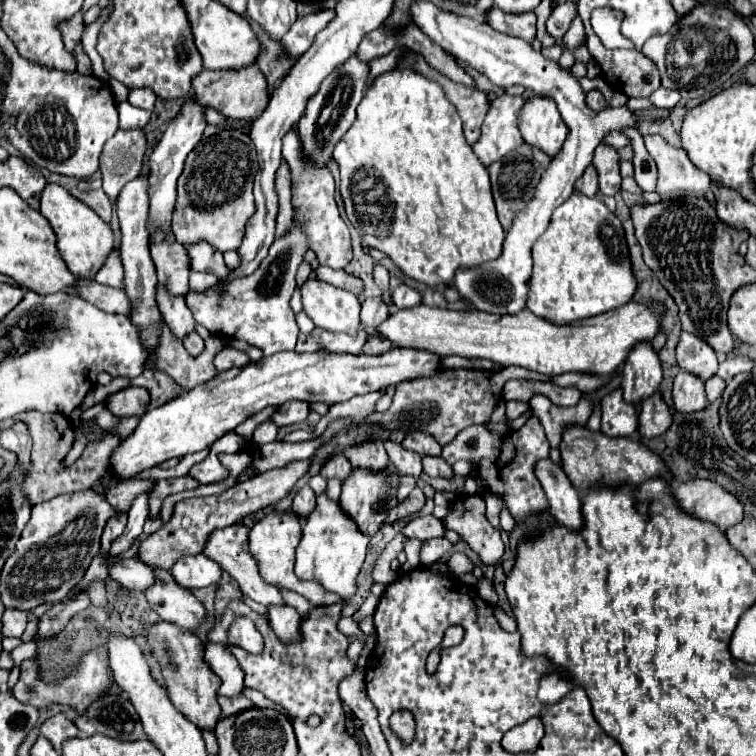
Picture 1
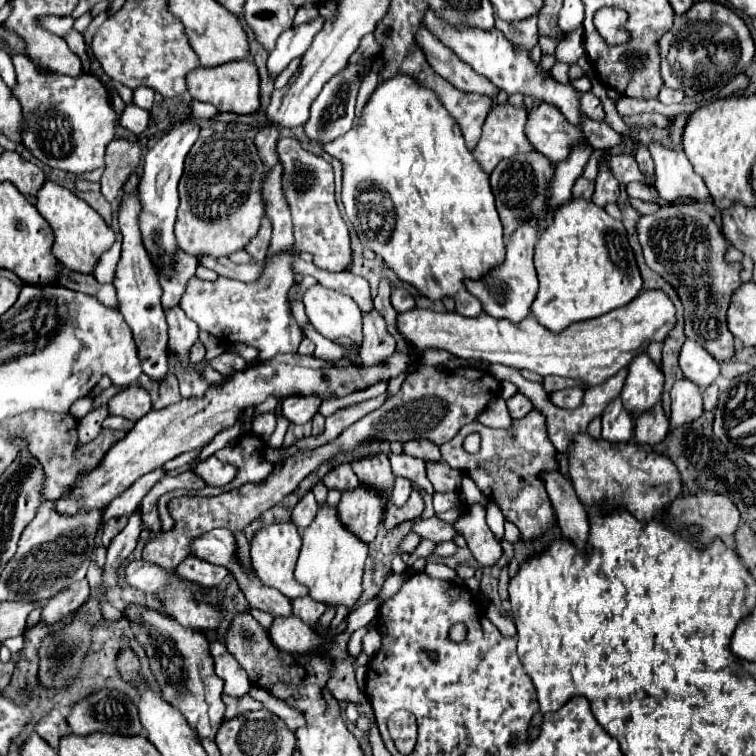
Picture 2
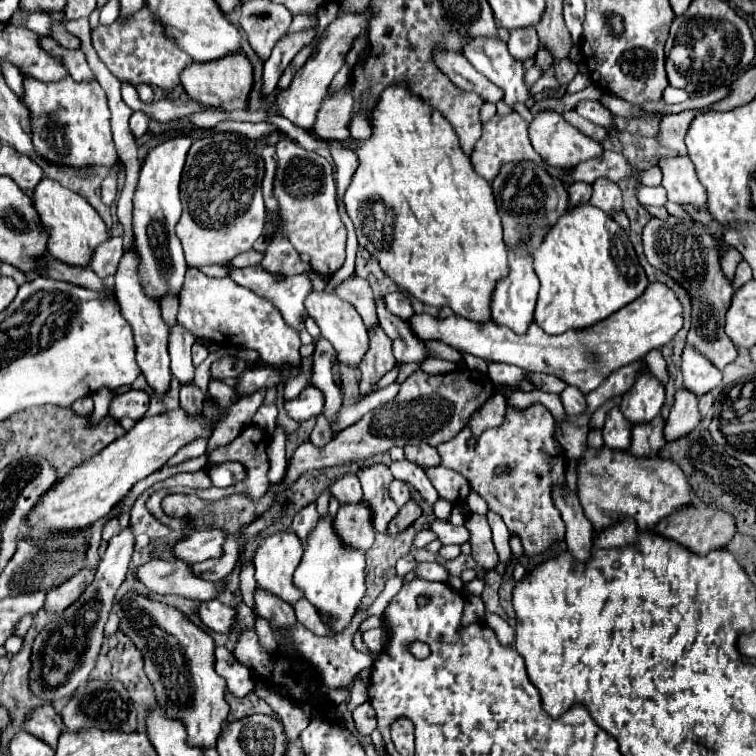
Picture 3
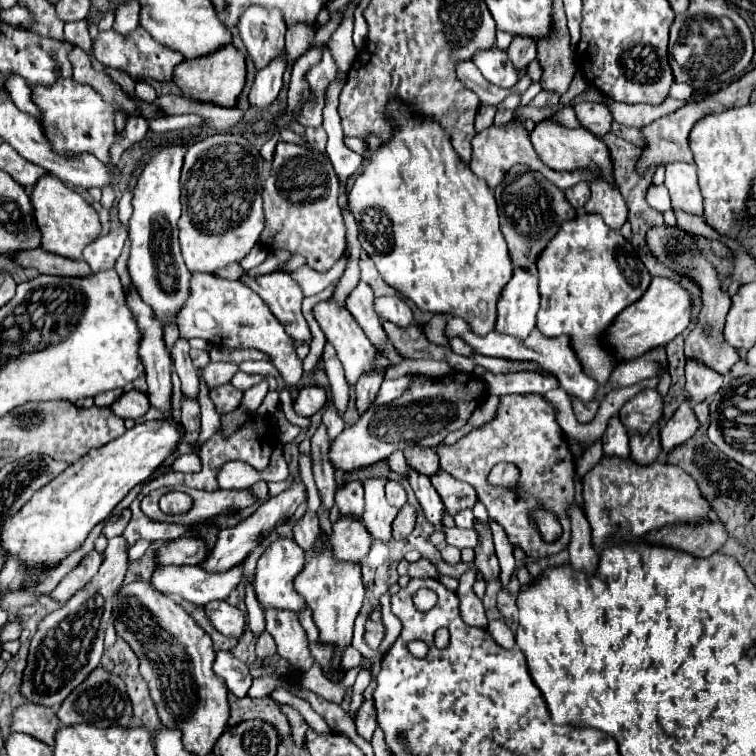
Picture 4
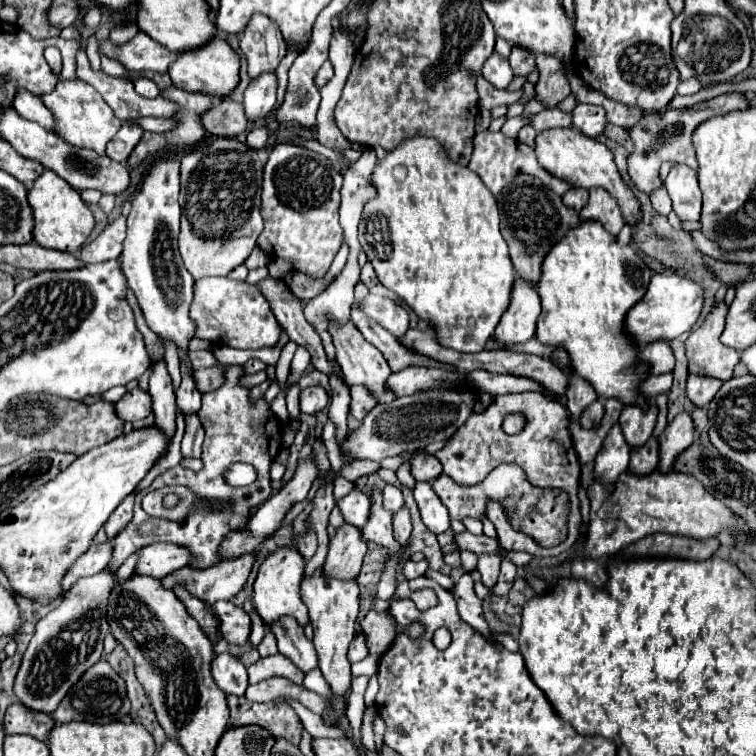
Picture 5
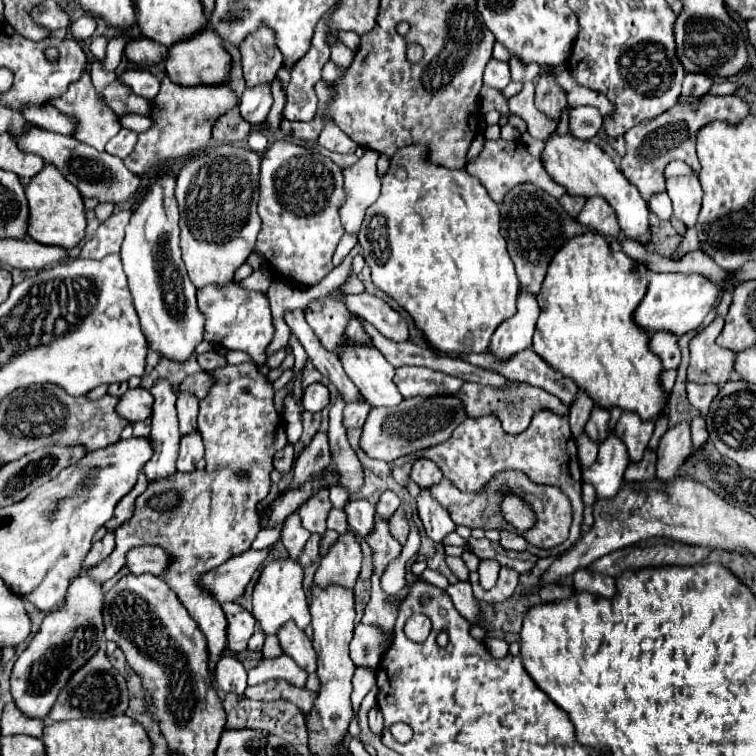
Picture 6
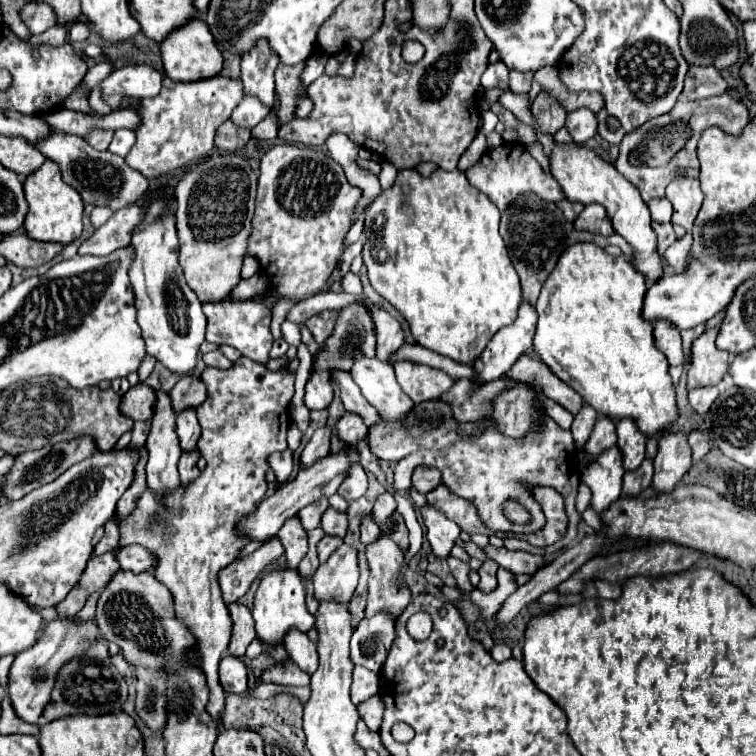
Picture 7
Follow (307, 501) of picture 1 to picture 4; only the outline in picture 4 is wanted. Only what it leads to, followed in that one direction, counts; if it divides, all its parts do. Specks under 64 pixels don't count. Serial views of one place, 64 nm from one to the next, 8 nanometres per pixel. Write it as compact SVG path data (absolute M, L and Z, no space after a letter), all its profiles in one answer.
M308 510L308 512L294 524L294 540L296 540L298 546L302 546L302 548L306 550L306 554L310 554L318 530L320 530L320 526L318 526L318 516L316 516L316 512L312 512L312 510Z

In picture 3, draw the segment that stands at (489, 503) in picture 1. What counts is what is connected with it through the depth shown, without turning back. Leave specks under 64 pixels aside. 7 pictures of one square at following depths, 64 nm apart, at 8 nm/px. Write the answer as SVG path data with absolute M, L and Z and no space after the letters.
M488 512L488 524L492 528L492 536L494 536L494 546L498 550L498 556L502 562L508 562L512 558L512 552L510 552L510 544L508 544L508 538L510 538L510 532L506 528L506 524L502 522L502 518L496 516L496 512Z

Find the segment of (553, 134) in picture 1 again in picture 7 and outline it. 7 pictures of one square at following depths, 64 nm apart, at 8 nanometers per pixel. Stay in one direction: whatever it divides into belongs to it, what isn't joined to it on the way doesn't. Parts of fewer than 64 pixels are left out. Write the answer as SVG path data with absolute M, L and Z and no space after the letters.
M554 142L554 148L550 152L550 174L562 186L570 202L582 202L582 204L598 202L606 208L614 230L620 236L624 236L626 242L634 248L632 262L646 276L650 284L664 274L662 264L660 264L660 254L656 252L656 234L650 226L648 206L640 198L638 188L634 188L634 184L630 184L610 162L602 160L592 148L586 148L582 144Z

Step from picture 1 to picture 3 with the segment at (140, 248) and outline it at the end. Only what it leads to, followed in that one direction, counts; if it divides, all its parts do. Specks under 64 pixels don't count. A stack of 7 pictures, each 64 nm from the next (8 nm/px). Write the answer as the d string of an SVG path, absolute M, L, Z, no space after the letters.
M134 246L128 248L118 264L118 270L114 274L114 290L116 300L120 304L122 316L132 326L134 340L136 340L136 362L146 376L148 384L154 388L154 392L162 394L166 392L172 372L170 372L170 356L168 356L168 324L162 320L160 304L158 300L150 300L146 292L142 292L142 282L138 280L138 252L134 252Z

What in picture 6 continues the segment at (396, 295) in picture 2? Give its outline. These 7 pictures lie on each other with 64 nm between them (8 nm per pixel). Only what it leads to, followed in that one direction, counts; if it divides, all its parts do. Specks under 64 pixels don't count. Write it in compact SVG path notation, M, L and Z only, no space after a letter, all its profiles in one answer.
M364 292L364 294L348 294L342 300L346 300L346 306L350 312L356 312L366 322L374 324L386 338L392 338L396 342L408 340L408 324L406 320L384 300Z

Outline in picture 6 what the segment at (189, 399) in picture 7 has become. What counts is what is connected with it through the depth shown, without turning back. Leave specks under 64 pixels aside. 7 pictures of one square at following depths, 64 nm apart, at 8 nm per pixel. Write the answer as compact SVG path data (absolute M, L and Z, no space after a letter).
M196 372L192 376L188 376L176 390L188 390L192 394L196 394L200 400L208 394L208 390L214 386L214 376L210 372Z

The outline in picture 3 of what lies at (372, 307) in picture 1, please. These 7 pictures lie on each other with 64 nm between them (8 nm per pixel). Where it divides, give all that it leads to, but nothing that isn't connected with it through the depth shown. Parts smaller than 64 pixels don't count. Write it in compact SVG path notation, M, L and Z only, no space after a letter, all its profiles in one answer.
M380 326L368 330L368 338L370 338L370 348L366 352L366 356L362 358L360 370L362 370L362 380L360 380L360 392L368 394L374 384L396 366L394 354L392 354L392 340L384 334L384 330Z

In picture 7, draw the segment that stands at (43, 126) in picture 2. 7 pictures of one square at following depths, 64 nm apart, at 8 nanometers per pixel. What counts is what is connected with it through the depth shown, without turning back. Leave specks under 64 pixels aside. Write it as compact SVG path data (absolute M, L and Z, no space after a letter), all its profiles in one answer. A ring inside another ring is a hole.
M80 82L80 86L74 88L74 92L62 102L62 108L84 112L84 114L94 114L94 110L88 104L88 96L90 96L90 90L84 86L84 82ZM94 128L94 130L90 130L90 132L84 136L84 140L86 140L90 146L94 146L96 150L106 150L108 144L110 144L110 140L112 140L112 136L114 136L112 130Z

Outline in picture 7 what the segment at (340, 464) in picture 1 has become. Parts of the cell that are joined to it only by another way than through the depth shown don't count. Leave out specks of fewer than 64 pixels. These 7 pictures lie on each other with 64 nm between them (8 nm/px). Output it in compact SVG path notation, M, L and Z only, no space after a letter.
M364 514L362 516L362 522L360 522L360 534L362 534L362 544L370 544L372 540L376 540L380 536L380 528L378 524L374 524L374 518L370 514Z

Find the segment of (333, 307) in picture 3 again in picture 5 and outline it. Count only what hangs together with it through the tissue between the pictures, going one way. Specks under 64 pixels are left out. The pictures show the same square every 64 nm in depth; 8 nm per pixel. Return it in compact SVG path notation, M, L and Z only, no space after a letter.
M330 320L330 336L332 336L332 342L336 346L336 360L344 372L344 378L348 382L348 386L354 386L354 384L364 384L372 390L372 394L376 396L376 400L380 404L386 404L386 402L392 402L396 396L386 390L386 378L392 374L388 362L384 360L384 356L380 354L380 350L376 346L372 346L362 334L360 330L352 324L352 320L348 320L346 324L334 324L334 320Z

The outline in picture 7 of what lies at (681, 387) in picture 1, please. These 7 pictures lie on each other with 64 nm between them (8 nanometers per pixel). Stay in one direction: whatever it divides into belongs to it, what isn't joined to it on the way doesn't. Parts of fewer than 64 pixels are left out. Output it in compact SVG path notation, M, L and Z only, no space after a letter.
M666 432L658 444L654 458L654 482L660 492L670 492L682 480L684 472L692 466L692 452L686 432Z

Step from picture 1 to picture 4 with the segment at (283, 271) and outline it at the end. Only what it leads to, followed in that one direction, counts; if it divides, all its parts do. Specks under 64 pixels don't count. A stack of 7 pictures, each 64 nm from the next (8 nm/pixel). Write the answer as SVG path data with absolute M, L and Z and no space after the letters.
M192 272L190 296L178 314L182 338L202 338L216 346L228 348L256 348L270 356L270 362L284 372L286 384L298 384L302 376L302 362L298 360L294 340L286 336L280 320L270 312L268 304L244 286L240 280L224 280L204 272Z

